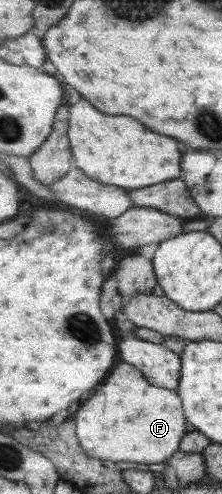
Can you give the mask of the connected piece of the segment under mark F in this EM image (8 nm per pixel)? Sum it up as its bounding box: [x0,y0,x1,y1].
[76,362,187,464]

